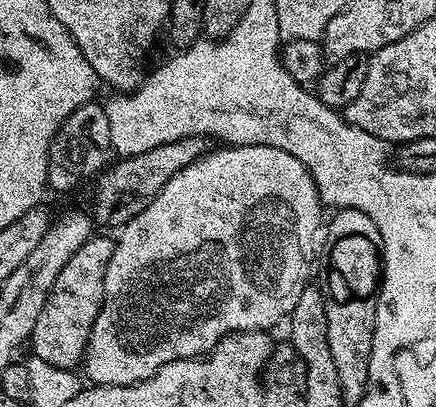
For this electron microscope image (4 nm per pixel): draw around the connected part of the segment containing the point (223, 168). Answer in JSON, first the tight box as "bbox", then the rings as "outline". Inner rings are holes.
{"bbox":[83,144,323,386],"outline":[[[250,144],[248,146],[235,146],[230,145],[228,148],[221,148],[225,150],[217,150],[214,152],[206,152],[199,160],[195,160],[195,164],[187,164],[187,168],[183,168],[175,176],[171,176],[171,180],[167,180],[167,184],[159,192],[159,196],[155,196],[153,201],[147,204],[147,208],[143,208],[143,212],[139,212],[130,222],[125,223],[120,227],[119,234],[121,239],[116,239],[113,255],[111,260],[107,264],[107,272],[105,273],[105,279],[103,280],[103,300],[101,301],[101,307],[99,308],[99,316],[95,316],[95,324],[93,325],[93,331],[89,337],[89,347],[85,350],[85,357],[83,359],[83,371],[90,379],[88,380],[95,386],[133,386],[137,382],[142,382],[151,377],[155,371],[159,369],[163,364],[171,364],[175,360],[183,360],[184,358],[196,358],[198,356],[204,356],[209,351],[214,350],[215,347],[225,339],[228,334],[238,334],[240,330],[264,330],[266,332],[272,331],[272,326],[276,322],[284,323],[292,314],[295,308],[295,303],[298,302],[299,296],[303,296],[306,286],[310,285],[311,278],[309,278],[309,269],[313,266],[313,249],[318,249],[319,246],[319,234],[317,238],[317,229],[322,229],[323,218],[321,222],[321,210],[323,211],[323,203],[319,192],[317,191],[317,185],[315,180],[311,176],[311,172],[306,166],[302,164],[295,156],[291,156],[291,152],[283,152],[279,148],[274,146],[267,146],[264,144]]]}

